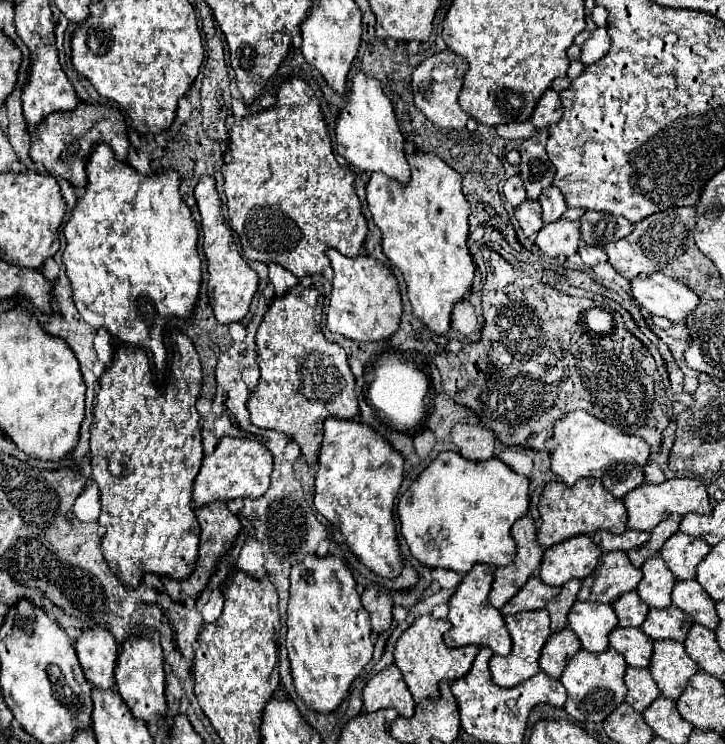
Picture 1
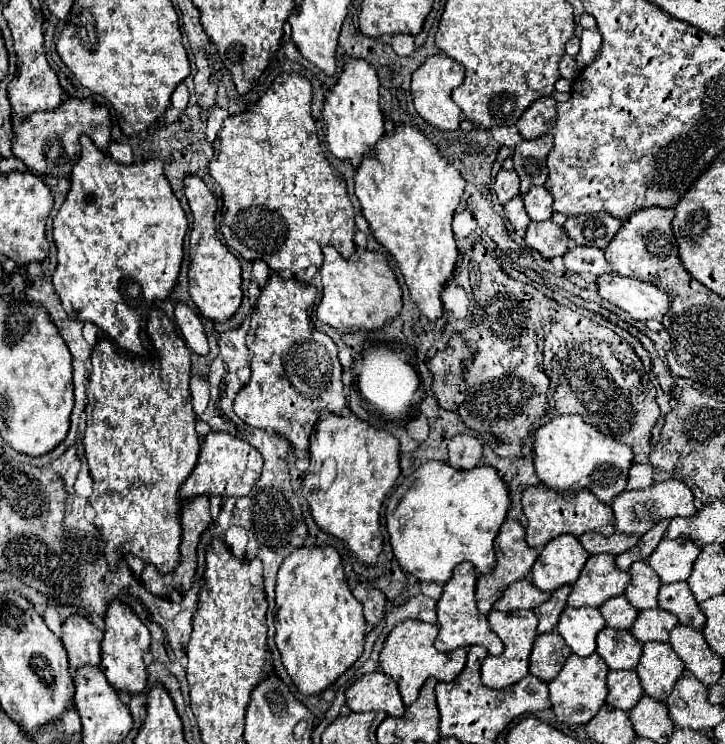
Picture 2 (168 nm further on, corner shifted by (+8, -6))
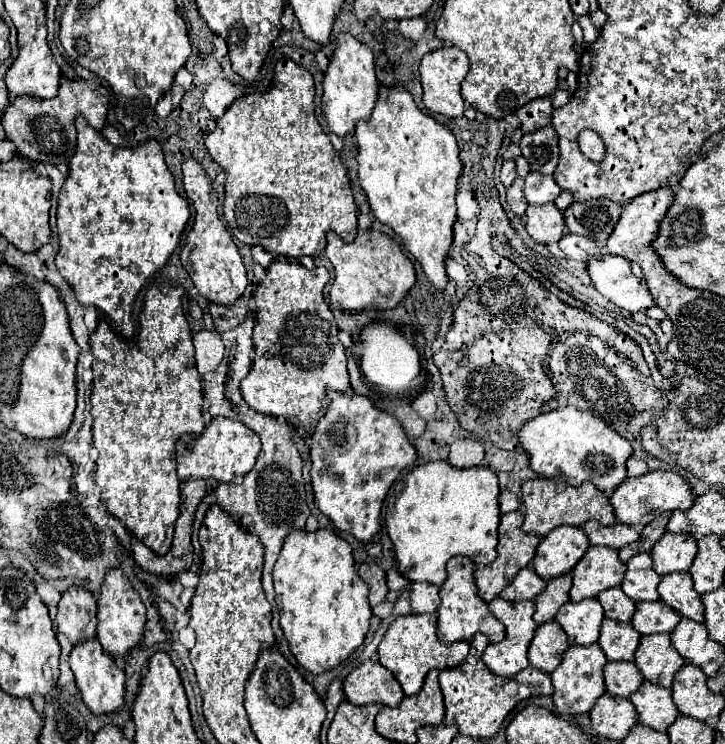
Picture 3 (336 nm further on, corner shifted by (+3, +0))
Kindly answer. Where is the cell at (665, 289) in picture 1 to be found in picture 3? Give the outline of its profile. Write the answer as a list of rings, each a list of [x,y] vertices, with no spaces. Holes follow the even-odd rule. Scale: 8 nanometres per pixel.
[[[621,256],[591,258],[587,272],[593,286],[619,308],[639,312],[655,304],[649,288],[631,272],[629,262]]]

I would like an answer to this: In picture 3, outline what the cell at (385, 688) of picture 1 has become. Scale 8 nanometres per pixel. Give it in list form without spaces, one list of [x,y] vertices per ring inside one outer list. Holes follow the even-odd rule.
[[[371,660],[357,666],[345,678],[343,692],[351,704],[381,702],[385,706],[399,706],[405,696],[397,678],[385,666]]]

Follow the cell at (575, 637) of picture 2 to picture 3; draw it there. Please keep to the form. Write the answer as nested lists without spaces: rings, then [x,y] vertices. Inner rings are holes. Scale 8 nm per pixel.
[[[589,598],[561,606],[555,622],[561,624],[561,628],[569,636],[571,646],[591,646],[599,640],[603,618],[603,606],[597,602],[597,598]]]

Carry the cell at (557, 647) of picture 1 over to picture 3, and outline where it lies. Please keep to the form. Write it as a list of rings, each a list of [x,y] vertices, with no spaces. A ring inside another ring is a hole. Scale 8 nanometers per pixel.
[[[557,622],[541,624],[537,626],[535,638],[529,646],[529,662],[531,666],[551,674],[559,666],[561,656],[565,654],[567,648],[569,648],[567,634]]]

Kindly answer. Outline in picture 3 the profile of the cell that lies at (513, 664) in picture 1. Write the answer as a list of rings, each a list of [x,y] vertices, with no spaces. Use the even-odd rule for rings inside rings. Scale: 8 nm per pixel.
[[[495,598],[489,604],[489,610],[493,612],[493,616],[505,626],[505,640],[499,644],[489,644],[481,656],[481,660],[487,664],[487,668],[503,678],[513,678],[515,674],[519,674],[521,670],[525,670],[529,666],[529,658],[527,658],[527,650],[529,644],[533,640],[535,628],[537,624],[533,622],[533,612],[535,612],[535,602],[507,602],[503,598]]]

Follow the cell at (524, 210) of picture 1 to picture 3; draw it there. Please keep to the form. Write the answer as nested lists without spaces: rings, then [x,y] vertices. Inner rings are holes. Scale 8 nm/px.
[[[517,178],[511,188],[507,188],[507,202],[511,206],[511,210],[521,218],[525,216],[525,210],[527,210],[527,202],[523,198],[523,178]]]

